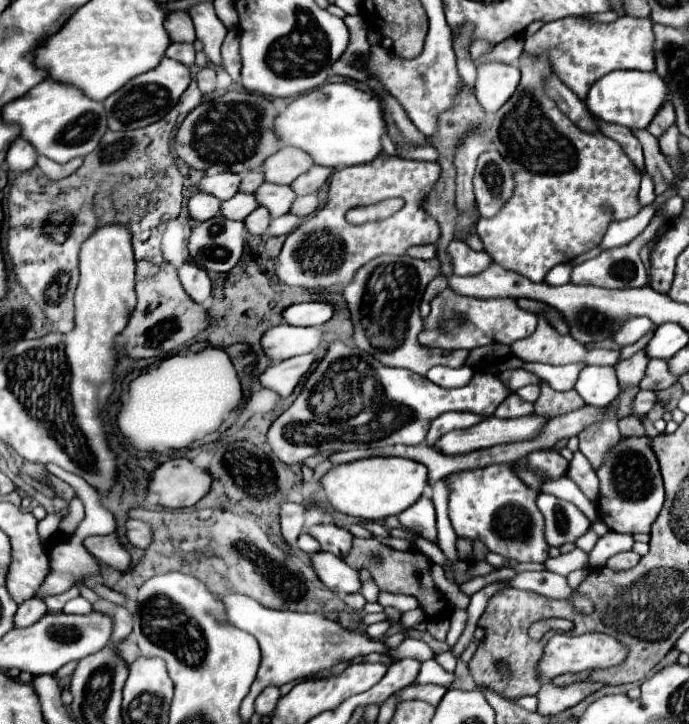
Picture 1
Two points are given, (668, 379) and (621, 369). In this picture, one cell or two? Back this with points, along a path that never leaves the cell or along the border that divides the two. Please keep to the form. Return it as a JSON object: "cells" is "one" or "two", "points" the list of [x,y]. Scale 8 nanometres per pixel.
{"cells":"two","points":[[638,385],[640,383],[640,380],[642,380],[642,378],[644,377],[644,372],[647,368],[649,359]]}

